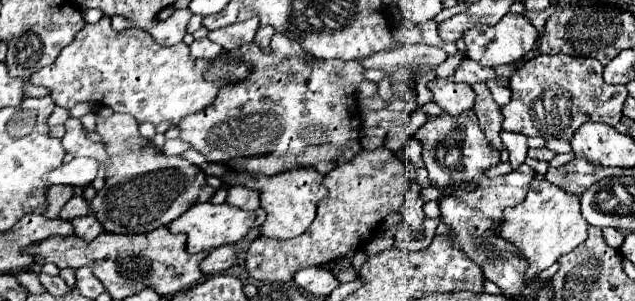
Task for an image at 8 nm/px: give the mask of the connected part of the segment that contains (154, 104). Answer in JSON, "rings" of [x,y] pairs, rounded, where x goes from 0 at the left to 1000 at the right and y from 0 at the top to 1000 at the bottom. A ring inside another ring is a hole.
{"rings":[[[162,56],[150,83],[134,83],[115,143],[93,176],[87,209],[61,229],[46,269],[77,289],[87,349],[96,355],[112,362],[128,336],[143,336],[169,349],[181,375],[203,375],[219,409],[250,415],[263,402],[279,422],[288,389],[332,349],[345,296],[361,276],[361,262],[342,262],[339,276],[326,269],[323,243],[329,223],[332,203],[301,189],[298,150],[288,136],[272,156],[250,156],[250,143],[222,96],[181,110],[172,56]]]}

